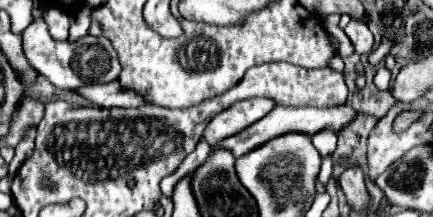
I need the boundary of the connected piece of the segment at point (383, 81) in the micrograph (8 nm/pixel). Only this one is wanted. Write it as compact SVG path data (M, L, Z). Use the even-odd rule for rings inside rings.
M380 66L378 72L376 72L376 76L374 76L374 84L380 90L388 90L390 88L390 70L386 70L384 66Z

